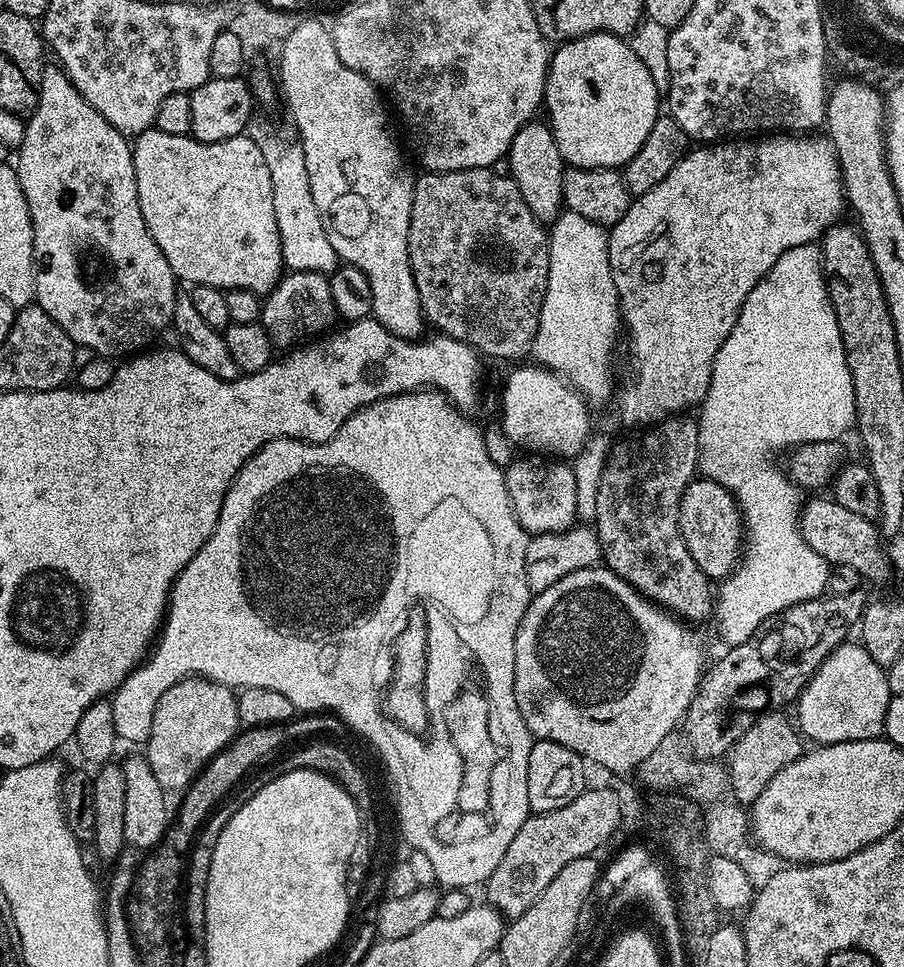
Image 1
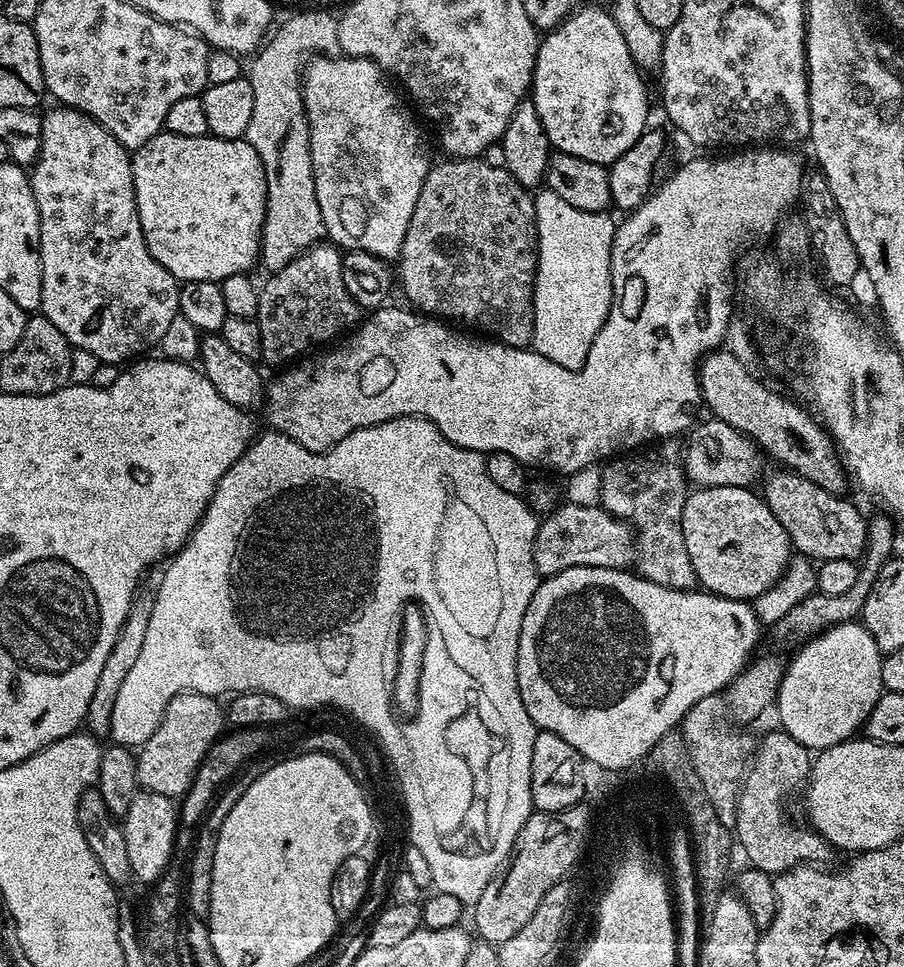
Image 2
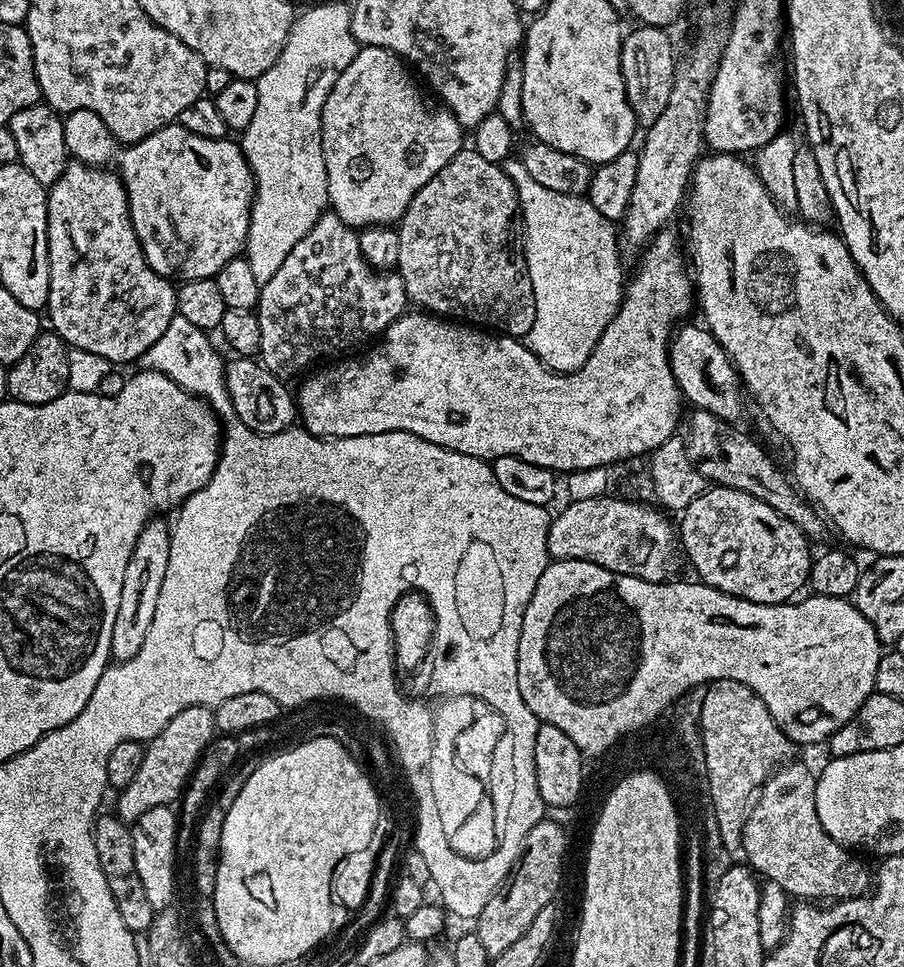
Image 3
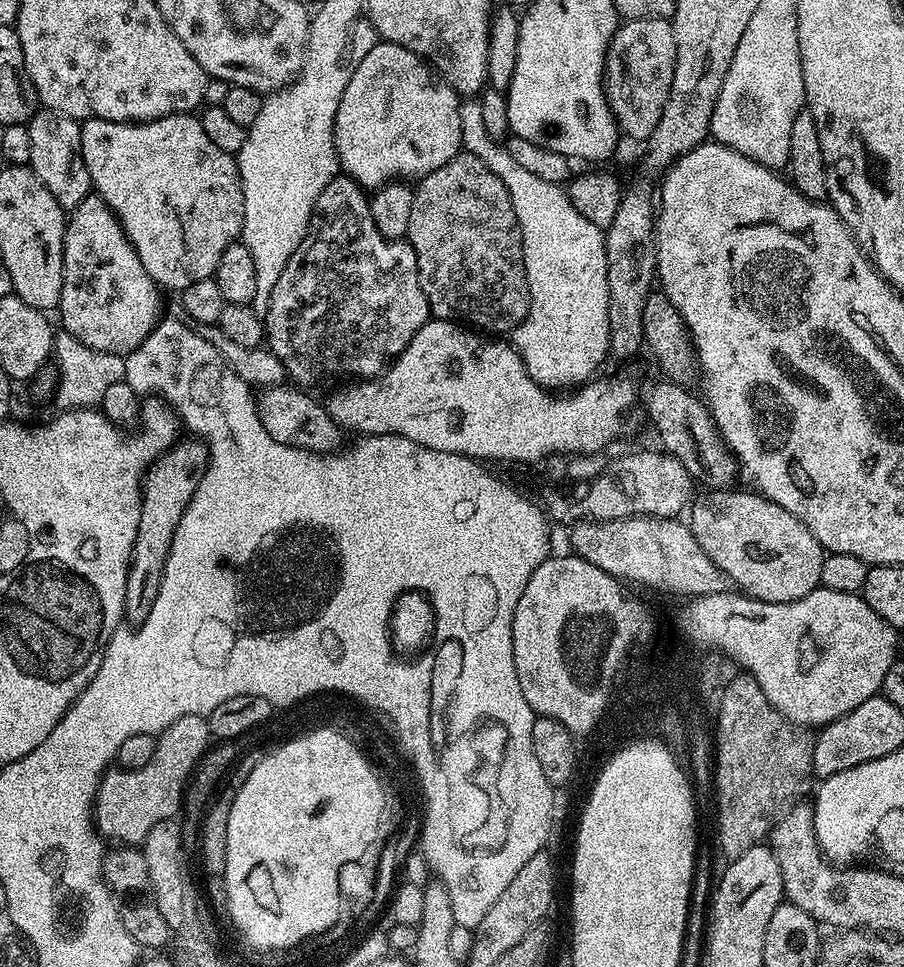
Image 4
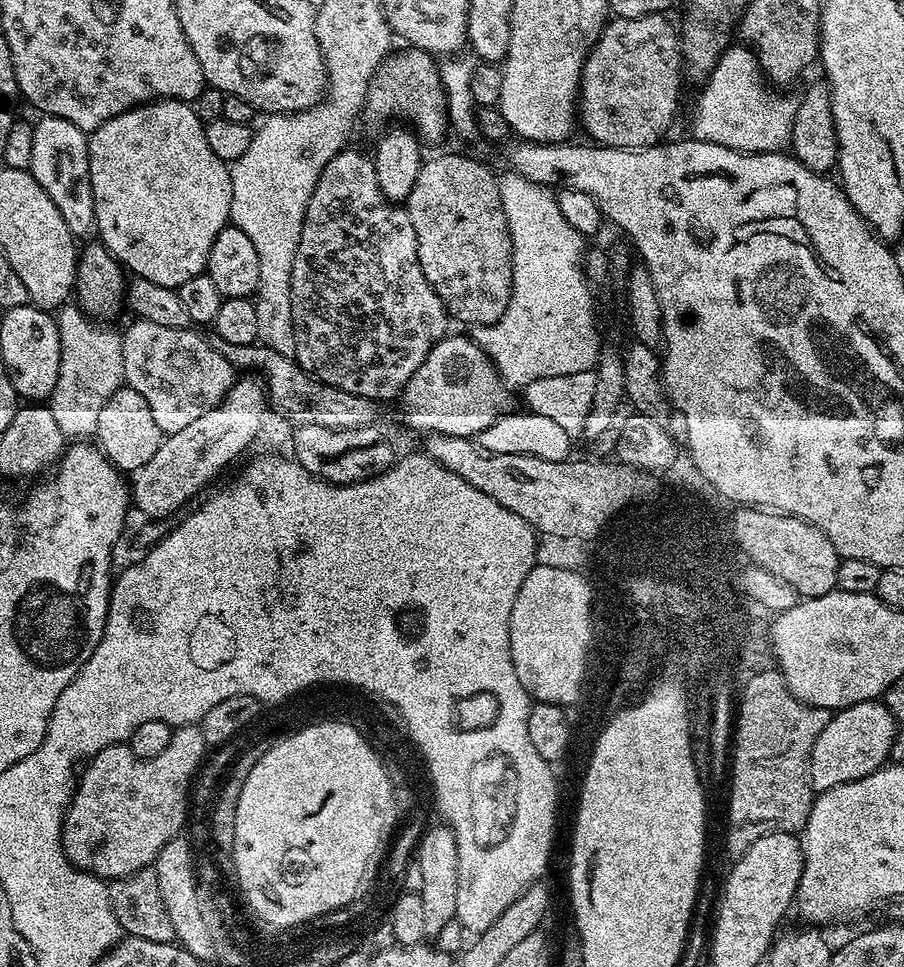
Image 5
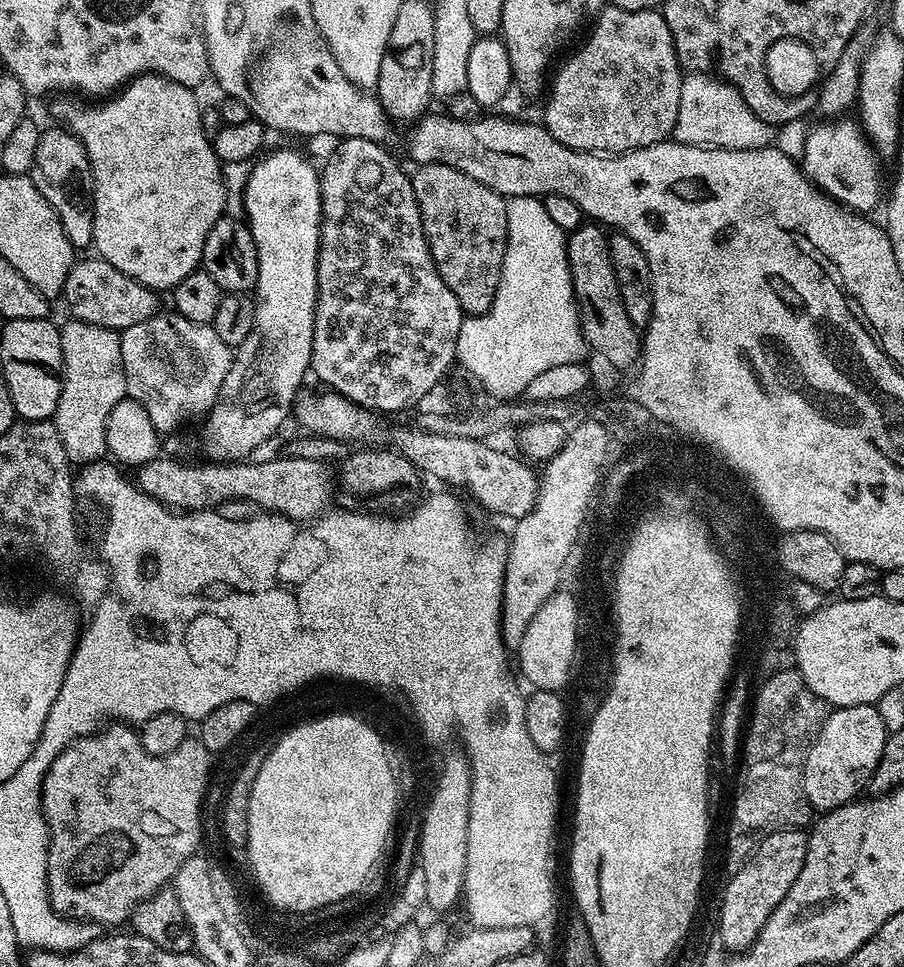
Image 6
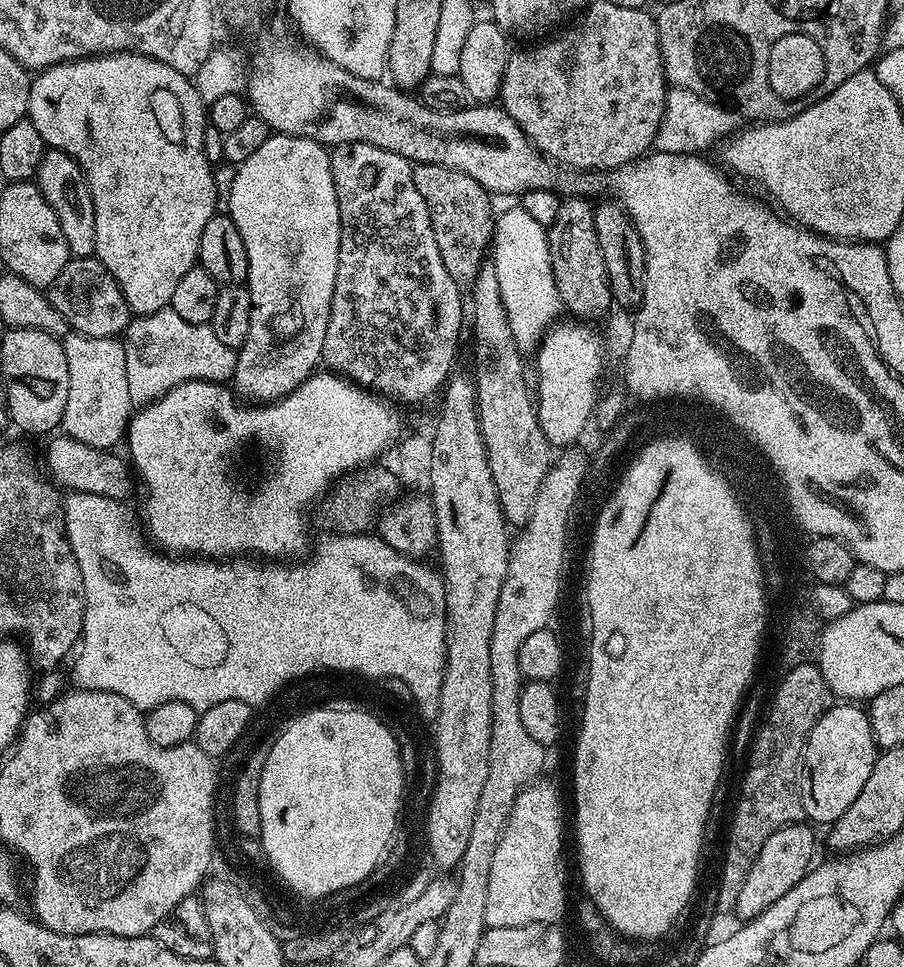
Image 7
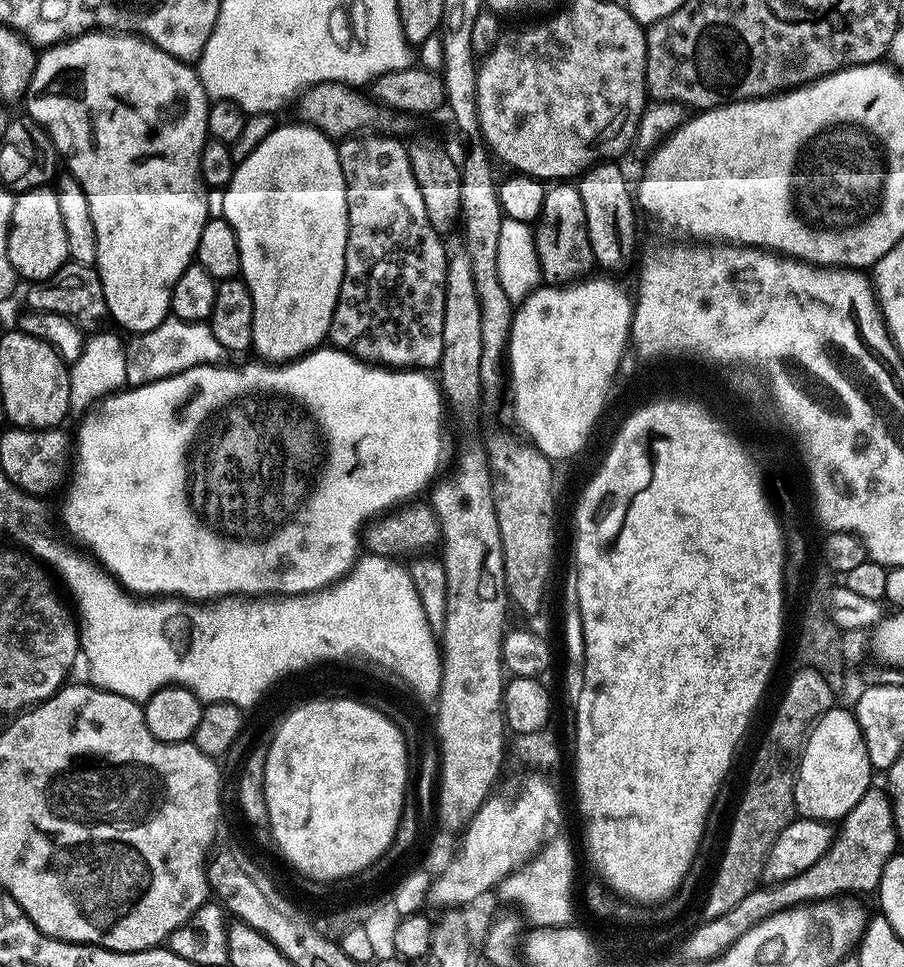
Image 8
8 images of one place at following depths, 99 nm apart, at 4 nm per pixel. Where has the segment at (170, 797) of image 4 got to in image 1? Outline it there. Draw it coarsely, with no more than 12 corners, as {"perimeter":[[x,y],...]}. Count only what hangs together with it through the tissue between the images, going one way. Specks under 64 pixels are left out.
{"perimeter":[[188,676],[154,706],[150,770],[187,789],[241,727],[237,693]]}

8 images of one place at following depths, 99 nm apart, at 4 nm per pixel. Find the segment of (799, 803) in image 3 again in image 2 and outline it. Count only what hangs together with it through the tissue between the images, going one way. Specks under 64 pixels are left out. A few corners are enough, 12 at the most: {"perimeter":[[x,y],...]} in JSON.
{"perimeter":[[768,732],[736,799],[738,848],[769,874],[823,865],[834,849],[788,820],[810,749]]}

